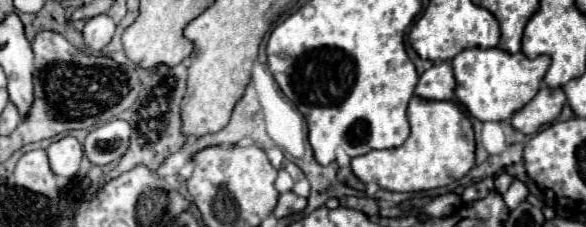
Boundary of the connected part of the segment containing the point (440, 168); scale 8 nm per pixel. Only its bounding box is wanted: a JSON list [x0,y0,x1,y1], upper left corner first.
[351,95,475,191]

